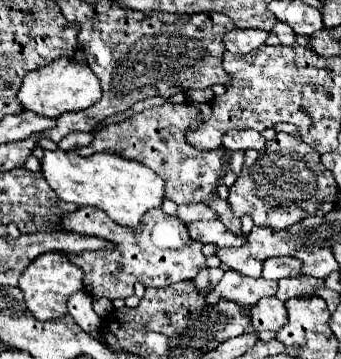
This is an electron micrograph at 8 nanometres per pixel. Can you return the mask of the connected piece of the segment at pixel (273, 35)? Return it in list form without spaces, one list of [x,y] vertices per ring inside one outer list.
[[[277,22],[275,28],[269,32],[269,38],[267,38],[267,44],[281,44],[281,46],[293,46],[297,42],[297,36],[295,32],[291,30],[291,26],[283,24],[283,22]]]

